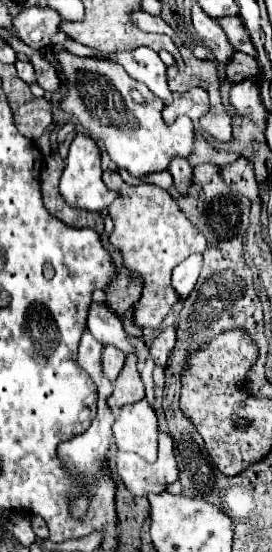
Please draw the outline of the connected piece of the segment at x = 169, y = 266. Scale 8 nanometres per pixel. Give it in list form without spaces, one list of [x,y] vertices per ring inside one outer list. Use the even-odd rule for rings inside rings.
[[[116,172],[106,174],[106,184],[120,194],[108,210],[108,216],[114,222],[110,244],[122,252],[126,268],[142,278],[140,300],[134,304],[134,324],[142,330],[154,330],[178,300],[178,294],[170,284],[174,266],[178,266],[190,254],[202,254],[206,248],[206,238],[188,222],[188,218],[176,206],[176,200],[164,188],[154,184],[128,186]]]

